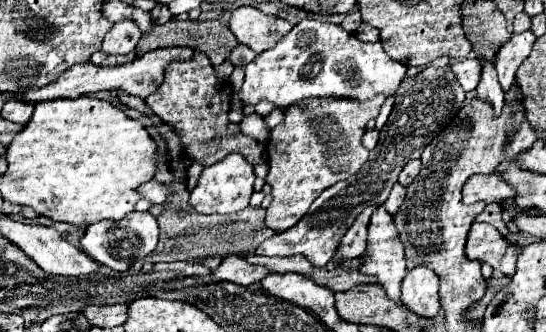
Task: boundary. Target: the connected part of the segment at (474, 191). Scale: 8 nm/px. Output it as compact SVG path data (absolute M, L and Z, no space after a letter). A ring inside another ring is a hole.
M476 174L474 178L468 178L468 182L464 184L464 202L474 204L474 202L486 202L486 204L500 204L508 198L514 198L514 190L510 190L510 186L506 186L504 178L500 174Z

